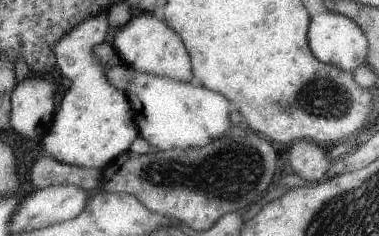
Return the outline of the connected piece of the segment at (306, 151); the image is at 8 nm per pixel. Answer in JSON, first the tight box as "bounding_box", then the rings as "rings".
{"bounding_box":[286,140,333,182],"rings":[[[307,140],[295,141],[287,152],[286,165],[289,165],[291,168],[292,174],[299,176],[307,182],[314,182],[325,174],[327,168],[329,168],[329,164],[333,162],[327,158],[326,154],[327,151],[323,147],[313,144],[313,142]]]}

